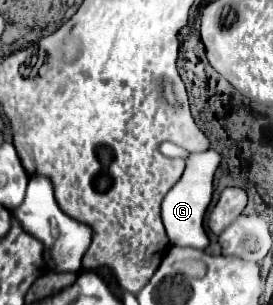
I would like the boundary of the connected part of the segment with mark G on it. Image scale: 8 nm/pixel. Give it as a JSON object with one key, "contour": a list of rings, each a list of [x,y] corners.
{"contour":[[[208,149],[204,153],[194,153],[188,157],[188,165],[184,169],[184,175],[180,181],[166,193],[160,205],[162,223],[166,229],[166,235],[170,239],[170,245],[174,247],[194,247],[194,249],[206,249],[208,235],[204,231],[204,213],[212,201],[214,191],[214,173],[220,165],[222,157],[214,149]]]}

